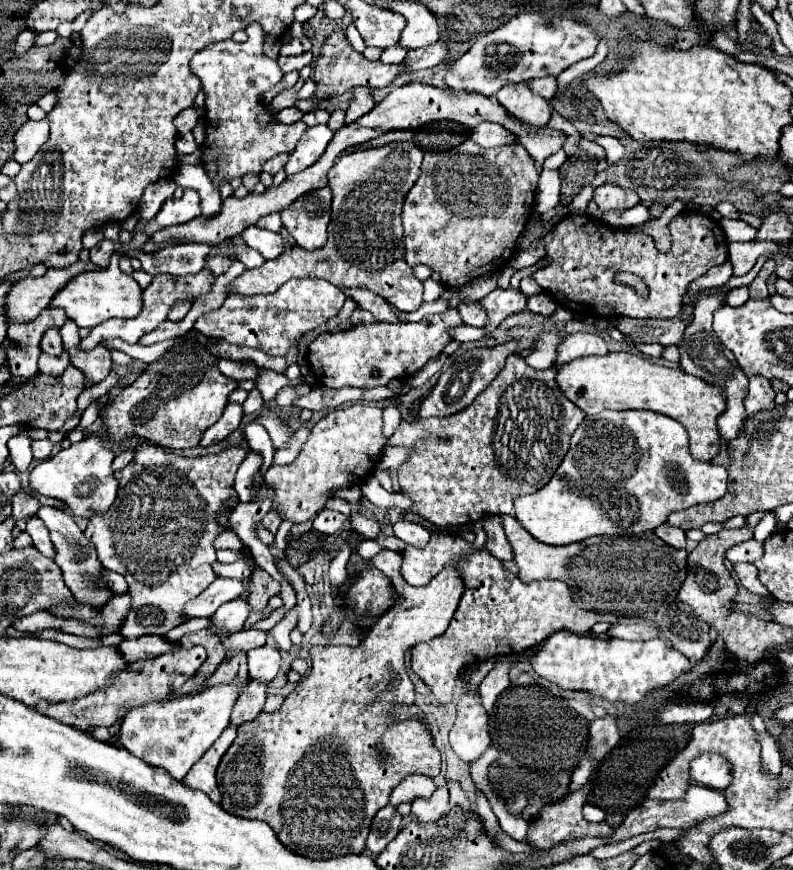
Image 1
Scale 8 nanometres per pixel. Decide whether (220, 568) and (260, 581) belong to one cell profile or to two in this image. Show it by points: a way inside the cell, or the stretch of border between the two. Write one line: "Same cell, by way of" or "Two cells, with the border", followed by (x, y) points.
Two cells, with the border (247, 583), (249, 582), (252, 575), (252, 567), (250, 564), (251, 558)

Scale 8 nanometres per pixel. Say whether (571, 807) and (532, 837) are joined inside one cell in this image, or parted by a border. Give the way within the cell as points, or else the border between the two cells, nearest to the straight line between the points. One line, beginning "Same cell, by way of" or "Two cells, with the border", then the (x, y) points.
Same cell, by way of (553, 824)

